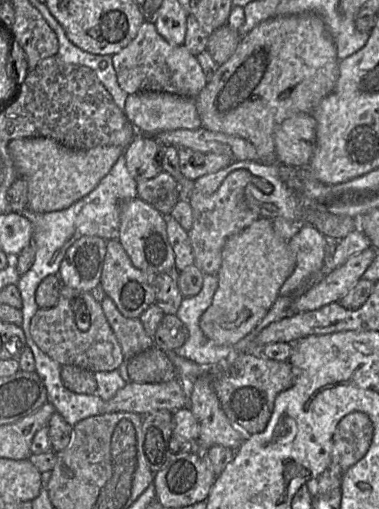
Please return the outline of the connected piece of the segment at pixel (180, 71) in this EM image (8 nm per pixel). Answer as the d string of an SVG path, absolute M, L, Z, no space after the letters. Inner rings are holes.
M144 21L136 37L121 51L112 55L112 64L120 88L128 95L144 91L168 92L195 98L206 86L204 73L196 56L184 46L167 42L151 21Z

